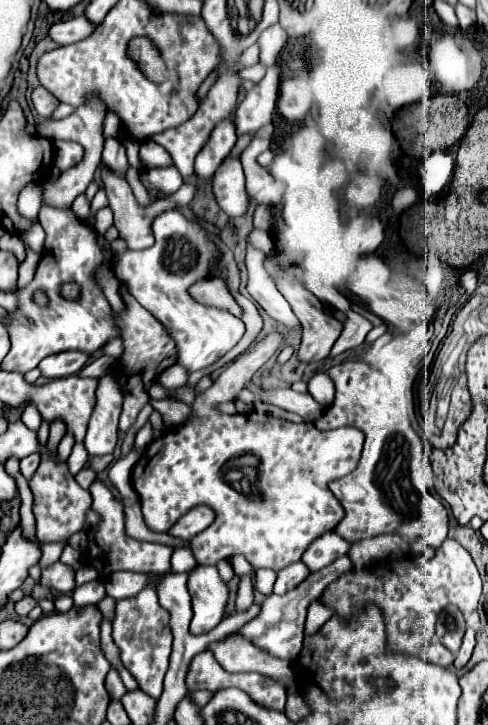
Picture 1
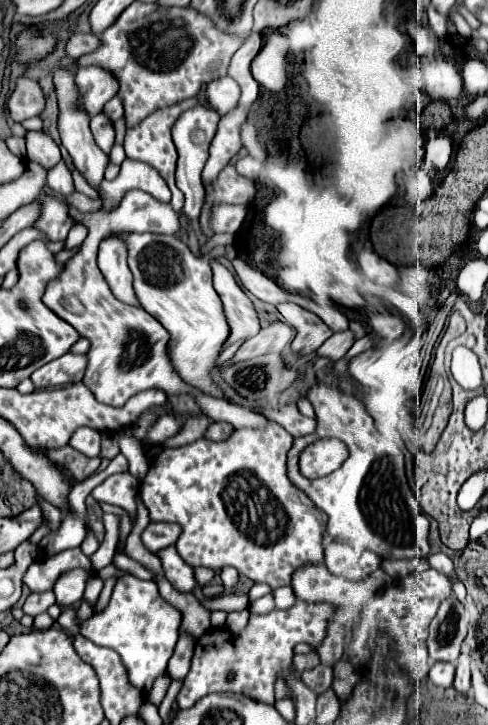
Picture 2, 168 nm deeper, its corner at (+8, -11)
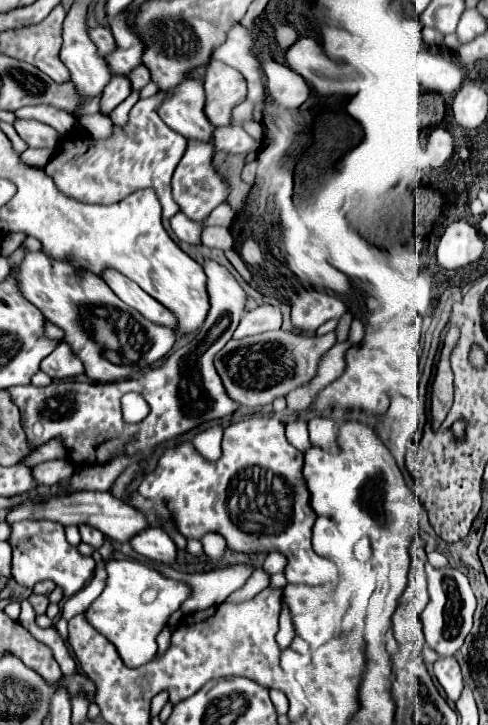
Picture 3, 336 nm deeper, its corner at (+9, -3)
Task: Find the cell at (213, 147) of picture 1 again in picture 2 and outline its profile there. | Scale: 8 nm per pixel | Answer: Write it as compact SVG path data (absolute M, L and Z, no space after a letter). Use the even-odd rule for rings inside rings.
M199 105L195 109L189 109L177 119L173 127L173 141L177 143L179 151L179 161L177 161L177 187L185 193L185 207L183 213L191 219L197 219L201 215L201 205L205 201L205 187L201 183L201 171L209 159L209 145L215 137L217 123L219 123L219 113L213 109L207 109L205 105Z

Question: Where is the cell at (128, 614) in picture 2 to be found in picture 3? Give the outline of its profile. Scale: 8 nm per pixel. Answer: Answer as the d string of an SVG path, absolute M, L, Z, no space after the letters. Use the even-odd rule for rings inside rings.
M128 559L108 561L106 573L106 587L88 607L86 619L116 647L126 667L140 667L158 651L156 635L166 625L168 617L190 595L190 587L174 579L166 579L156 569Z

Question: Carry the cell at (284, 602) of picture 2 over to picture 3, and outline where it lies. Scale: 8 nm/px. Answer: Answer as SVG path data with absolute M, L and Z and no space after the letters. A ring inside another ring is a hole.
M282 607L280 615L280 629L276 634L276 641L279 647L284 650L288 648L295 637L294 625L288 623L288 609Z

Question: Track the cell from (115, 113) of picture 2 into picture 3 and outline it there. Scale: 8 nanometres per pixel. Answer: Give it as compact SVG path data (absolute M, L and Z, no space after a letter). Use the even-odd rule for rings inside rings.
M138 65L136 69L132 69L130 71L130 81L132 81L132 85L134 85L134 91L136 89L142 89L144 85L148 85L152 79L150 79L150 69L146 69L144 65Z

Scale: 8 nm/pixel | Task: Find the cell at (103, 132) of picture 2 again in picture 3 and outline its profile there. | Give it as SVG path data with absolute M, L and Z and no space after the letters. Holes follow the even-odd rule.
M114 75L112 81L102 91L102 113L116 109L132 93L132 83L128 75Z

